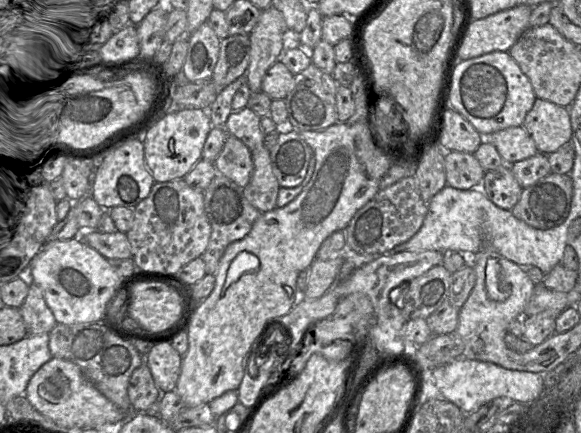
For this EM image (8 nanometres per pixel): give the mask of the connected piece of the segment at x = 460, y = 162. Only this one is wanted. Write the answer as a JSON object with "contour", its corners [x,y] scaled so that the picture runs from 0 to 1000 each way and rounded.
{"contour":[[[771,349],[766,353],[769,427],[787,436],[828,434],[835,393],[812,353]]]}

